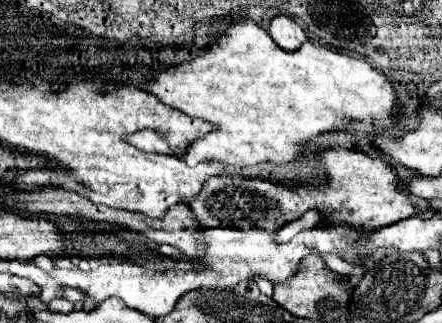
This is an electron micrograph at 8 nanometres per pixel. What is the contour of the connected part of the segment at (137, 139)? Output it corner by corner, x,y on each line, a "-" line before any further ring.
151,131
133,133
131,143
143,151
159,151
159,153
167,151
167,143
163,141
163,137
157,137
157,133
151,133

